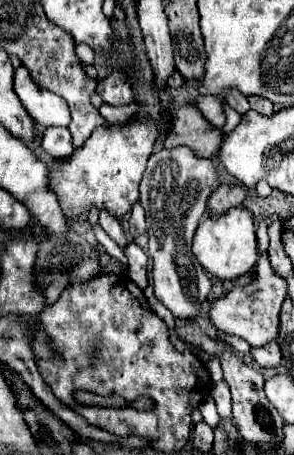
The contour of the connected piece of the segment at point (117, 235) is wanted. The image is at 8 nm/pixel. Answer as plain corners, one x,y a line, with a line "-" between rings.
101,212
101,214
99,214
99,224
101,224
101,228
103,228
121,248
125,248
127,236
125,236
121,224
119,224
117,220
113,220
113,216
109,216
107,212

